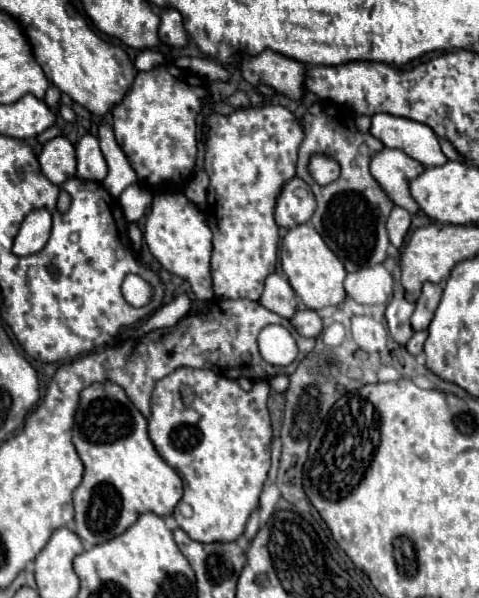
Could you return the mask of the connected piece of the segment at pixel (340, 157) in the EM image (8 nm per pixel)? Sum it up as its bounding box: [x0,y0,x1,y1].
[297,101,393,273]

